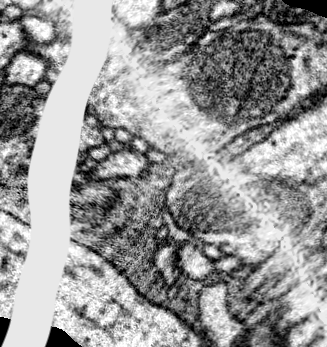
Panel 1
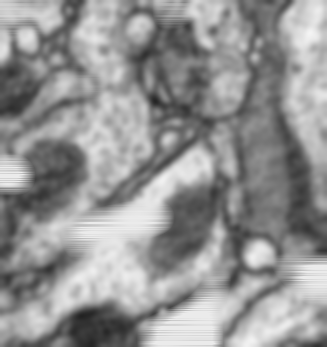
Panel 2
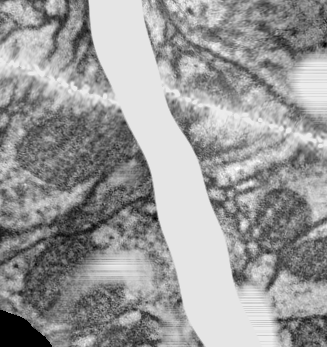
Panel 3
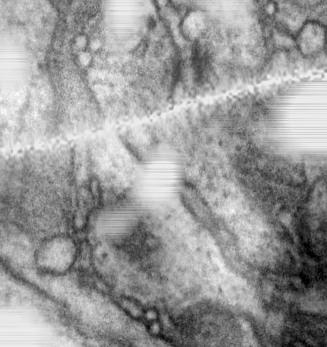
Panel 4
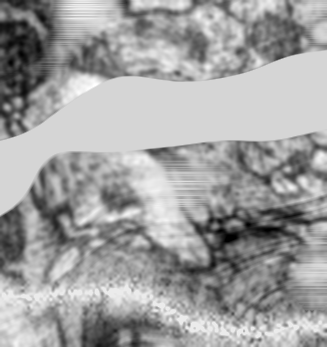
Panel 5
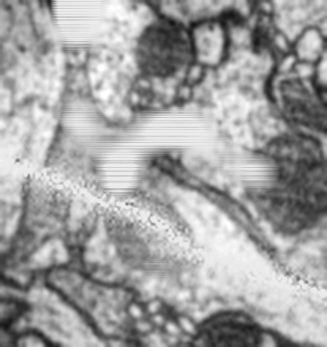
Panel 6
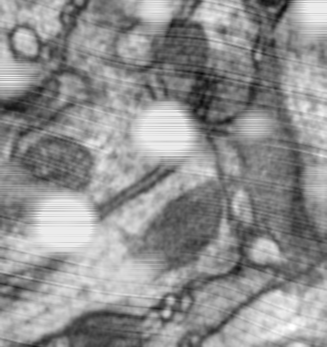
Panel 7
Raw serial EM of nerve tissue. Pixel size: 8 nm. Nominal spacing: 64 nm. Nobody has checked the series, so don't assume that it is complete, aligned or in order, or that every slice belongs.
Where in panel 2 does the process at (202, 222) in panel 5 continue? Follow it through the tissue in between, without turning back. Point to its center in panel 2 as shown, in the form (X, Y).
(168, 142)

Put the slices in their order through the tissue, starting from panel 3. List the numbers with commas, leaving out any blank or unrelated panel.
3, 1, 6, 7, 2, 4, 5

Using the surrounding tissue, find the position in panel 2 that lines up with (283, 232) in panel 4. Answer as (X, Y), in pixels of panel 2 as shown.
(30, 230)

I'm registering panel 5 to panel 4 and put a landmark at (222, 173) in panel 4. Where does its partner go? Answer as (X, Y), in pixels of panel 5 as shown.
(179, 74)

